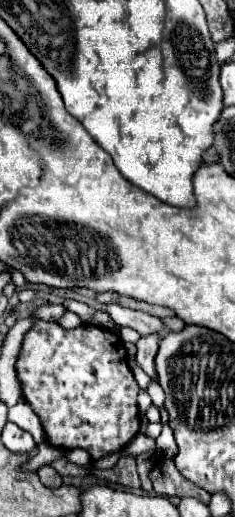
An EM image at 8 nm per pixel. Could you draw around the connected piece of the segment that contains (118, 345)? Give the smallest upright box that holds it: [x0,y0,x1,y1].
[16,318,140,460]

